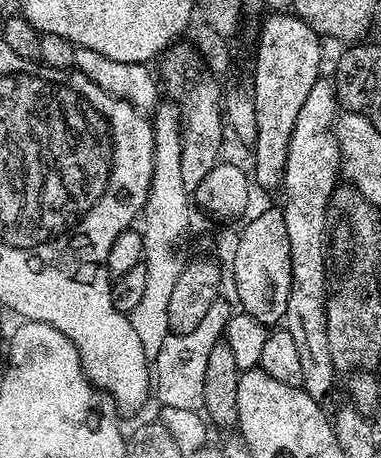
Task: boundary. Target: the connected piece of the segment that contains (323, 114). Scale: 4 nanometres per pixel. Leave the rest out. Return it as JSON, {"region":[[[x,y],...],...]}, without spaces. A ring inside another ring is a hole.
{"region":[[[318,79],[305,98],[304,106],[296,118],[295,128],[291,132],[286,171],[281,183],[281,187],[286,188],[286,204],[284,203],[282,212],[288,228],[292,268],[291,296],[288,298],[284,330],[292,334],[296,347],[300,349],[300,362],[304,369],[301,387],[315,398],[328,395],[333,390],[336,379],[326,329],[326,205],[330,203],[330,195],[340,180],[338,139],[334,136],[334,121],[339,115],[340,105],[334,94],[333,79]]]}

